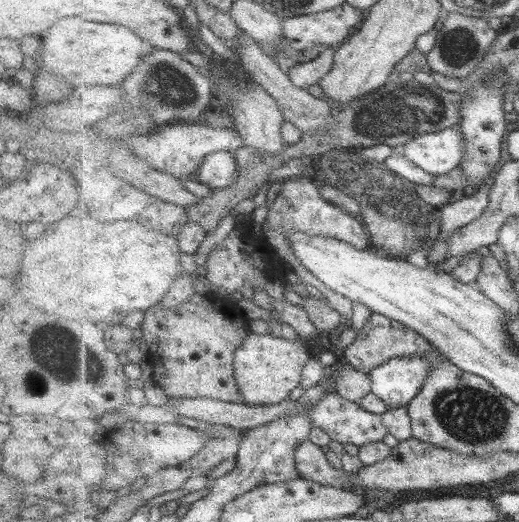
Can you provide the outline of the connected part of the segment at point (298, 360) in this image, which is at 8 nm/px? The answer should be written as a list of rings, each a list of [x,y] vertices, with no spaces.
[[[249,335],[237,351],[235,360],[237,383],[244,404],[263,406],[290,400],[291,393],[302,385],[303,373],[313,360],[311,346],[304,339],[288,341],[273,335]]]

